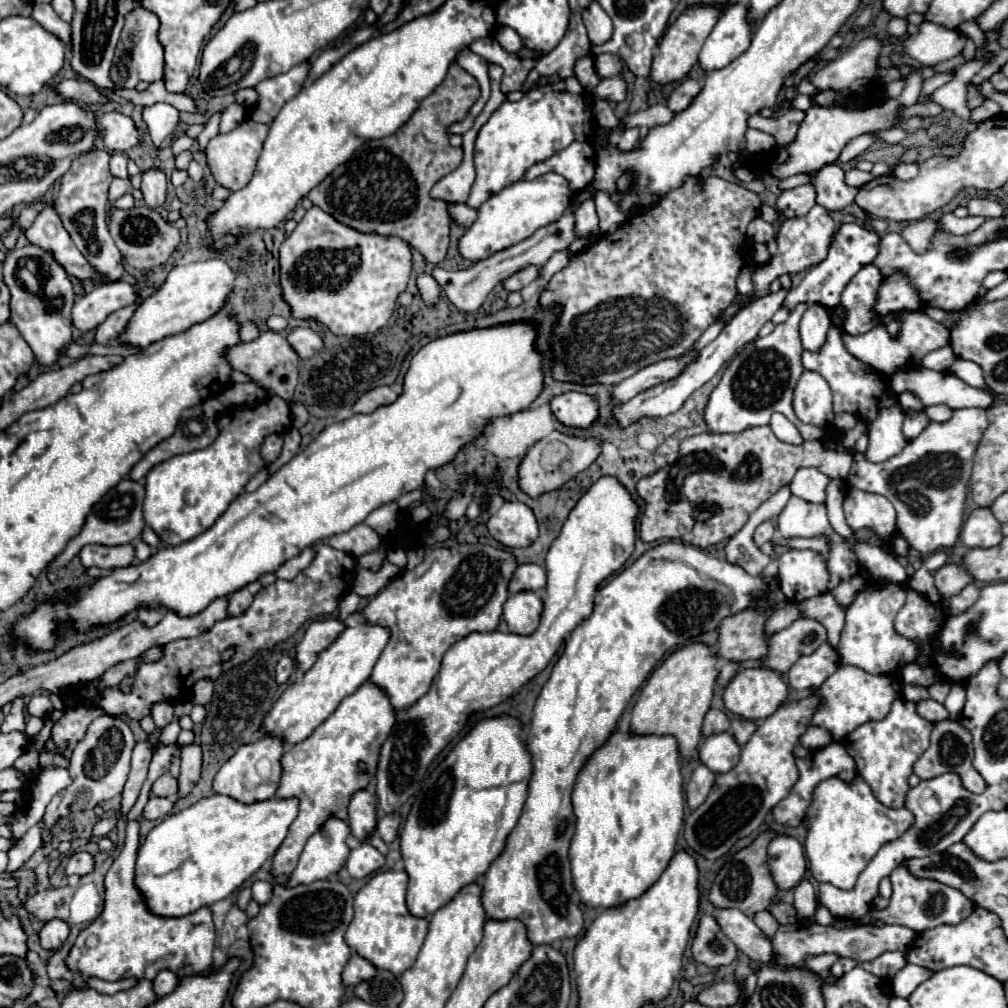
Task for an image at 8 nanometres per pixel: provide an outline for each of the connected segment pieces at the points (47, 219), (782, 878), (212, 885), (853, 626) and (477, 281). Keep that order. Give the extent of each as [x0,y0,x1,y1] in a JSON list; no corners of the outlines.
[[24,207,104,283],[768,835,806,889],[136,793,298,917],[836,581,922,675],[432,211,576,313]]

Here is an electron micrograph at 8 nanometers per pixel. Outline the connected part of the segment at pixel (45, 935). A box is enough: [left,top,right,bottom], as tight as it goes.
[40,921,68,951]

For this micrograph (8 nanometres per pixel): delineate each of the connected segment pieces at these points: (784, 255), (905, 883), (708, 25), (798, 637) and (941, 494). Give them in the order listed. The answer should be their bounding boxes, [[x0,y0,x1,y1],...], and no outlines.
[[754,205,836,297],[858,865,974,931],[652,7,718,85],[764,617,826,673],[844,409,986,555]]

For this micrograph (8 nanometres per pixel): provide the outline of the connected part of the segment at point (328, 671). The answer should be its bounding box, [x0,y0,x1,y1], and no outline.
[264,619,390,745]

